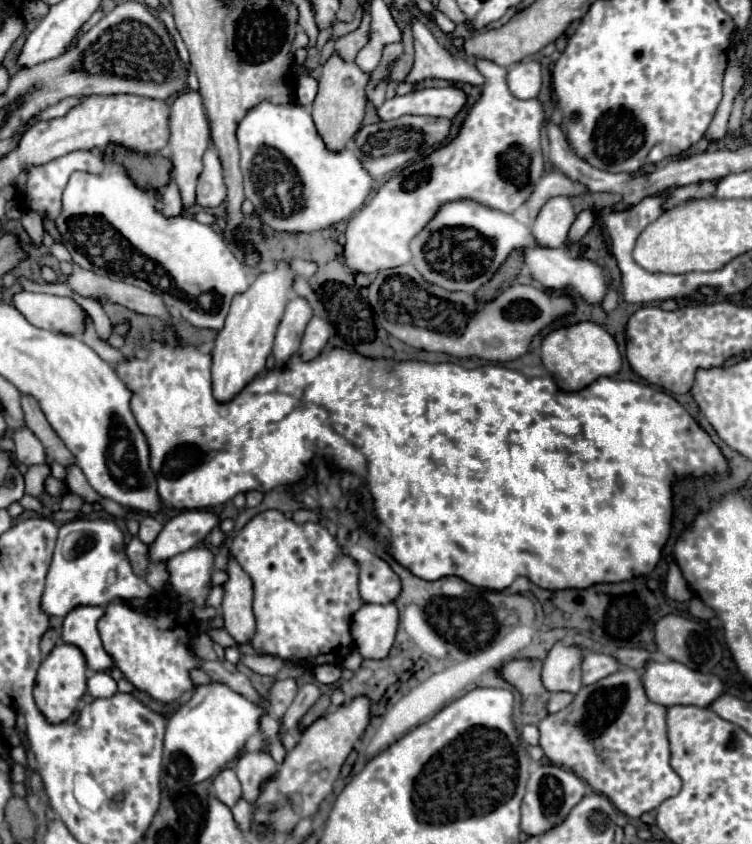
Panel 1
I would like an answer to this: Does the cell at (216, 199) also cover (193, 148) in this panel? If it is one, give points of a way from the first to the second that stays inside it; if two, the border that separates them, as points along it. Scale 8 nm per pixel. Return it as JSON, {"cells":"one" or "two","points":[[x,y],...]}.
{"cells":"two","points":[[196,204],[196,188],[198,178],[199,175],[201,175],[201,173],[203,172],[202,158],[205,154],[205,151],[209,147],[211,147]]}

